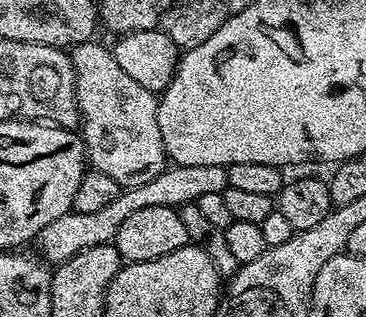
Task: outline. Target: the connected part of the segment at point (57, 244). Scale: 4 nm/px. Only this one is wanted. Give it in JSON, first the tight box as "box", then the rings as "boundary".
{"box":[36,165,229,265],"boundary":[[[169,165],[166,166],[155,181],[147,181],[147,185],[126,187],[111,205],[103,205],[103,209],[95,209],[95,213],[79,213],[68,211],[63,217],[51,221],[37,236],[36,246],[41,246],[40,258],[49,265],[66,263],[75,253],[83,253],[83,249],[91,249],[95,245],[112,243],[119,233],[123,221],[133,216],[138,209],[147,209],[151,205],[182,208],[186,203],[196,203],[199,197],[207,193],[221,193],[229,186],[229,173],[219,165]]]}

